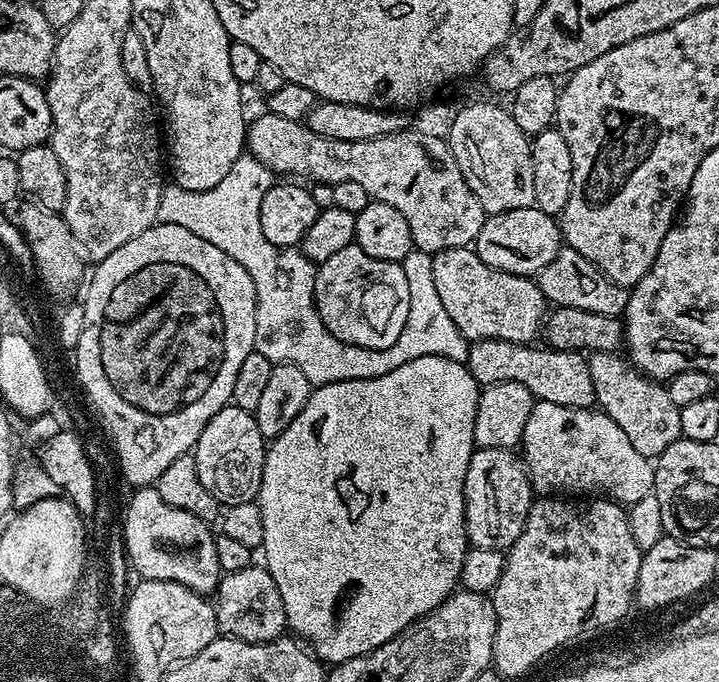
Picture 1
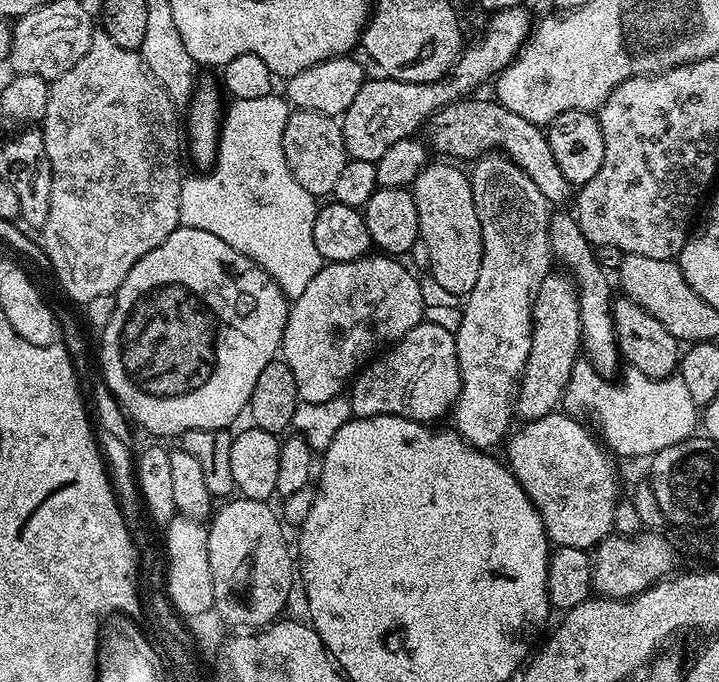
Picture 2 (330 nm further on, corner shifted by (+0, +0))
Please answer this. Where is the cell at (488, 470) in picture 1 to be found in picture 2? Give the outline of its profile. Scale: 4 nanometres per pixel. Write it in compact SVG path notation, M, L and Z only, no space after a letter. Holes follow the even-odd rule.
M557 410L548 416L527 421L520 426L524 428L517 427L507 441L509 444L506 463L518 478L524 493L539 510L549 541L556 546L574 546L592 550L600 541L613 535L614 510L622 499L622 493L620 484L616 481L613 457L606 451L605 445L599 439L596 441L576 420L579 419L575 415Z

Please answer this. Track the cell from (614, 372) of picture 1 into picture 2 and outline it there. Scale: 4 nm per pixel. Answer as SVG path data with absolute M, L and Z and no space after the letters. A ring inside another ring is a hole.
M568 210L553 211L550 218L552 255L559 263L561 260L569 268L565 269L570 273L576 286L582 322L580 342L583 355L599 376L612 378L621 371L620 364L622 365L620 347L616 345L616 327L612 321L614 284L613 281L612 284L608 281L609 273L596 261L593 245L589 244L588 239L582 234L575 215L571 211L564 211Z

